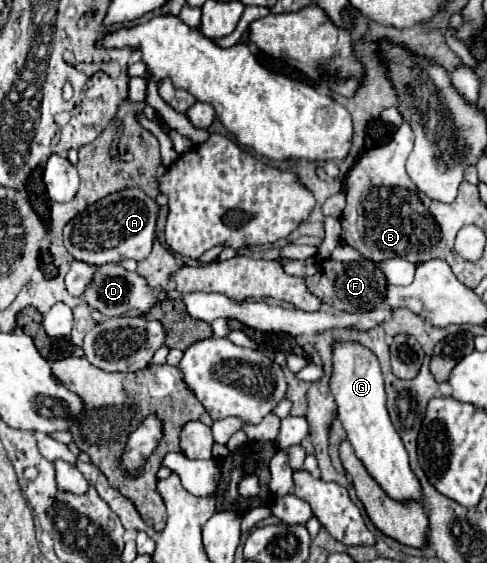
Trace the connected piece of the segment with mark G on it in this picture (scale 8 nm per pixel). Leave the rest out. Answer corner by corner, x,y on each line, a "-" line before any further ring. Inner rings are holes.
335,340
333,342
333,372
331,372
331,394
337,404
337,418
341,420
347,440
351,442
357,458
365,464
367,472
379,482
379,486
395,500
423,502
421,486
415,474
409,468
407,450
393,428
387,408
385,408
385,390
383,390
383,372
377,356
357,342

